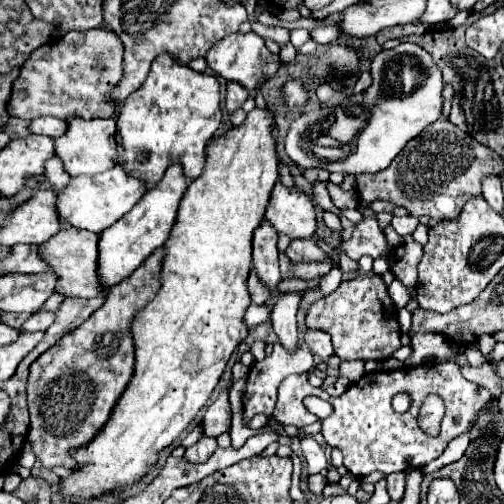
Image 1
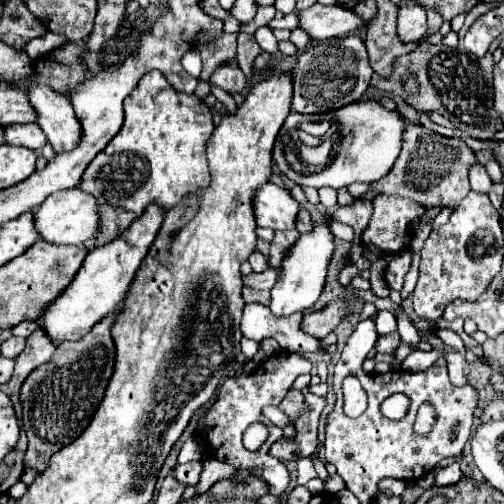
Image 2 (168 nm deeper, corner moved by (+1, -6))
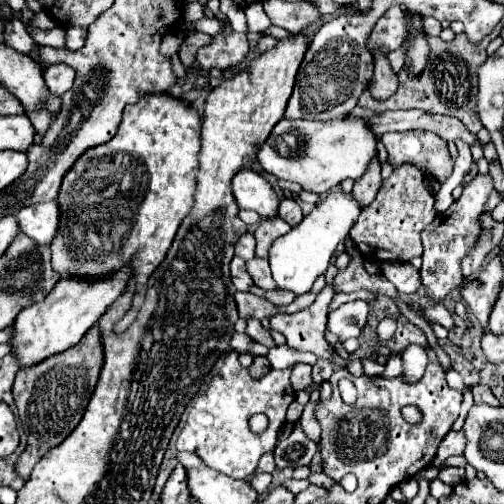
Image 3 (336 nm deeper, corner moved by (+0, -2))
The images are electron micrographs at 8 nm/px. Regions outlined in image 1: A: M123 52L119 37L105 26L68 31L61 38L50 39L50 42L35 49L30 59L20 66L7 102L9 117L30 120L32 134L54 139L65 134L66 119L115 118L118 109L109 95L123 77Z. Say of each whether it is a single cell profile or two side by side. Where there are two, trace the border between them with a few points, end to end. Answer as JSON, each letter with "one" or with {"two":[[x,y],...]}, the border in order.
{"A":{"two":[[65,120],[60,117],[39,116],[30,121]]}}

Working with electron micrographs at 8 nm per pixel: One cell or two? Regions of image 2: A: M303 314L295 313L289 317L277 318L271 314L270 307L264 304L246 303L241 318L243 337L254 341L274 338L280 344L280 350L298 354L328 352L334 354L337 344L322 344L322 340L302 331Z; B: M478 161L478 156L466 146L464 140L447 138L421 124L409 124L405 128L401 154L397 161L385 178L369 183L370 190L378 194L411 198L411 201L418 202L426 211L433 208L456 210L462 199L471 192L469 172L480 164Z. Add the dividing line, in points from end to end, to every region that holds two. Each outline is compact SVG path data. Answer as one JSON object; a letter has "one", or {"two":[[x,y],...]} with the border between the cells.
{"A":"one","B":"one"}

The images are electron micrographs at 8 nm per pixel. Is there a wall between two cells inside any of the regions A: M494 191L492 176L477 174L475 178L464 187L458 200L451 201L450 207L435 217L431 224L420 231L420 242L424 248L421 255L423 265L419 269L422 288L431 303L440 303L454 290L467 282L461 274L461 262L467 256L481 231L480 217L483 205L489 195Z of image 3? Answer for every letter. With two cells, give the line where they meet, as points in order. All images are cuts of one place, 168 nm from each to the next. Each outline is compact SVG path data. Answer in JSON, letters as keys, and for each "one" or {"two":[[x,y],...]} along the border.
{"A":"one"}

